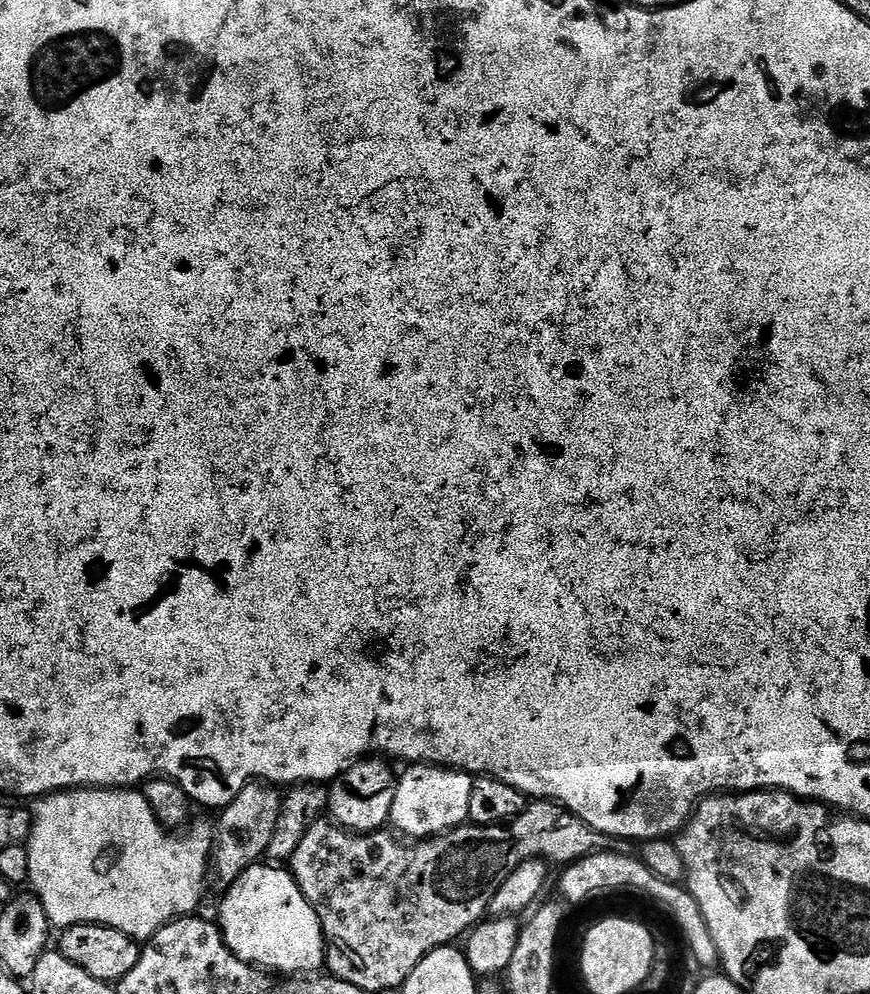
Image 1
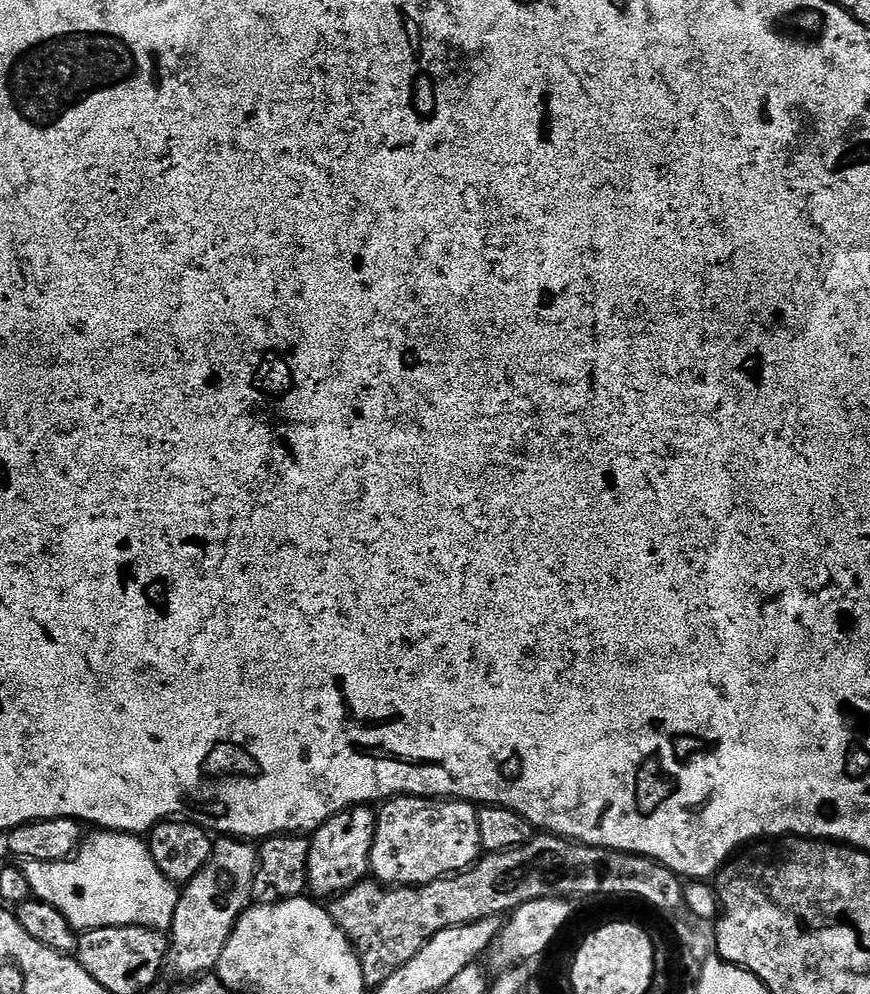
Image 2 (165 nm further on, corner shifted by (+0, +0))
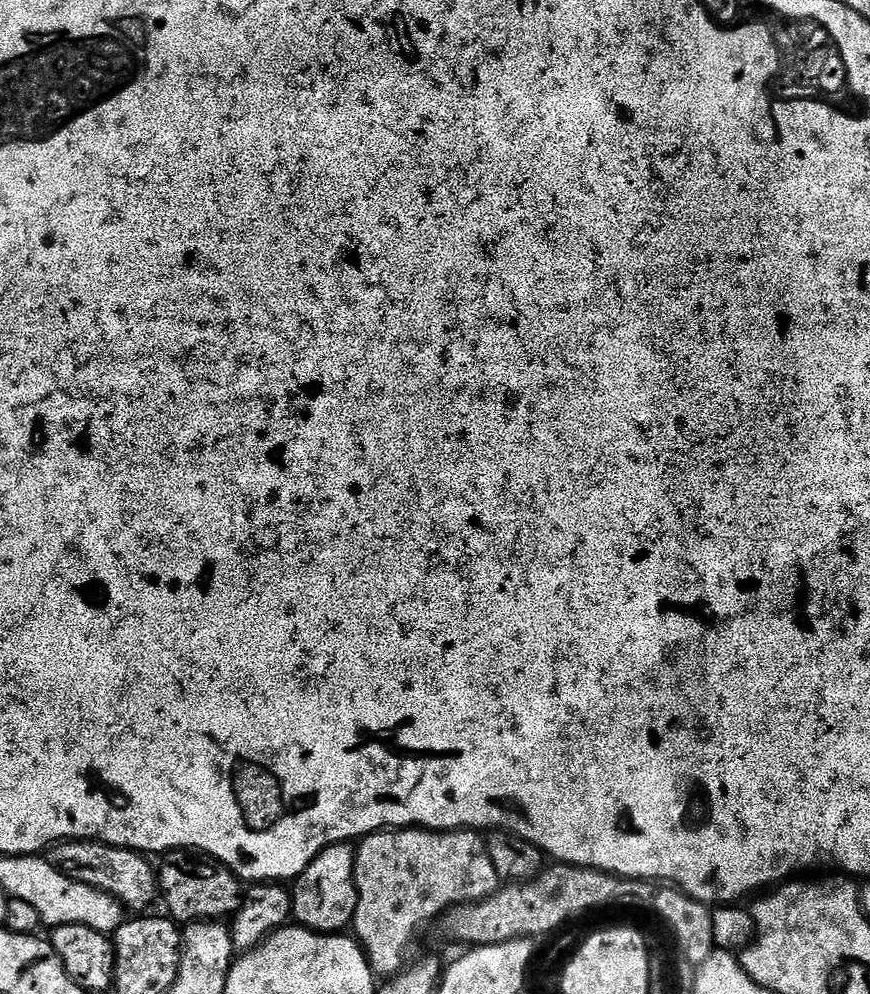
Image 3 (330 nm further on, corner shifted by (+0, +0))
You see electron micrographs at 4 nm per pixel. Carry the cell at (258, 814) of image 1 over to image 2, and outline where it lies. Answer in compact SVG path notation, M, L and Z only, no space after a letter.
M220 838L213 843L212 853L206 866L202 866L197 876L183 885L170 929L170 968L173 968L178 975L184 976L180 978L196 978L215 969L218 958L222 958L222 950L226 950L226 942L238 918L244 913L244 909L253 903L252 887L257 863L257 849L249 841L239 838Z

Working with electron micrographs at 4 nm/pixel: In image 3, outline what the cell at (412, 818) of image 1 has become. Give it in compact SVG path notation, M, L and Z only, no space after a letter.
M402 828L372 832L355 845L355 850L358 906L351 927L356 928L354 936L364 949L368 965L380 978L391 978L404 971L416 935L431 920L439 921L457 904L475 904L478 900L493 896L502 884L498 870L494 870L494 862L490 862L487 839L476 830L431 832L429 828Z

